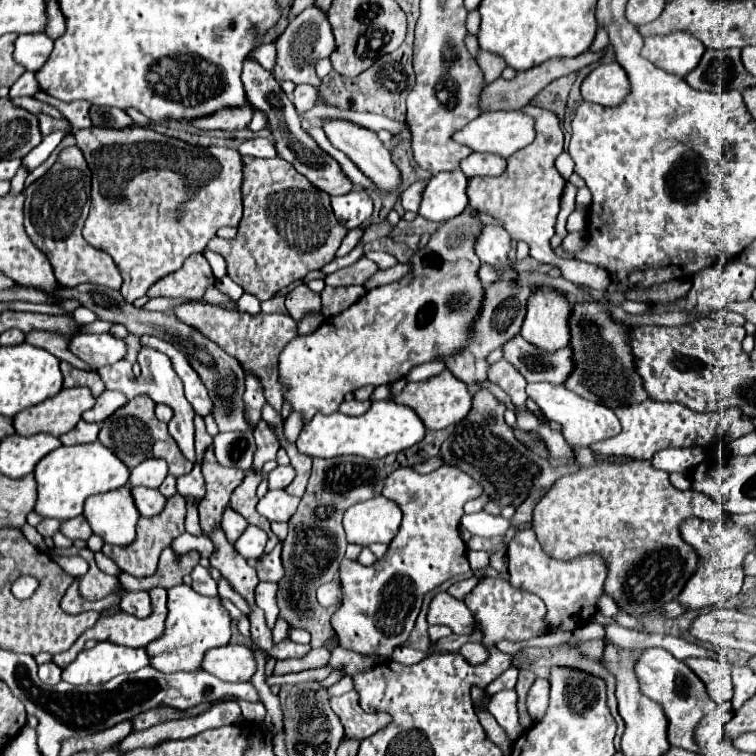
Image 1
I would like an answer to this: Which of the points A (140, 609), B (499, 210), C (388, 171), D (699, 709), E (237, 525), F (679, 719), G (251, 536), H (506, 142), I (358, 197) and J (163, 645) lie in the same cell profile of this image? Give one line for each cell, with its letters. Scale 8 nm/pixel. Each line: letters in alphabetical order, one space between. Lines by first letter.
A
B
C
D F
E
G
H
I
J

